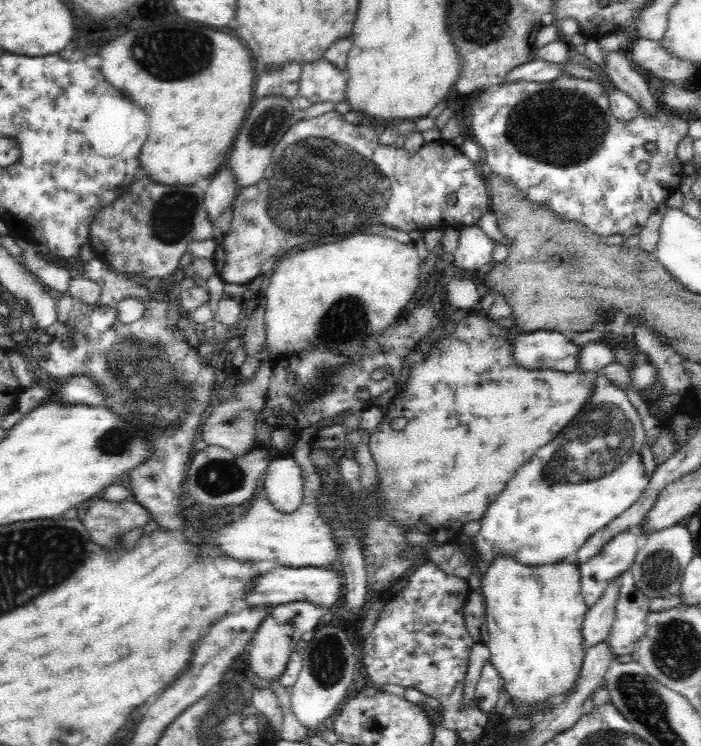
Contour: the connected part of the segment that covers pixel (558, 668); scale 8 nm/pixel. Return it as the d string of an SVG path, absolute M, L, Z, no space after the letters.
M510 553L493 556L481 575L480 588L484 599L486 632L489 636L490 662L498 670L510 702L523 713L534 703L541 703L550 696L567 693L575 684L581 669L584 650L581 645L581 628L589 610L582 596L582 573L576 561L560 559L556 563L530 565L520 563Z

